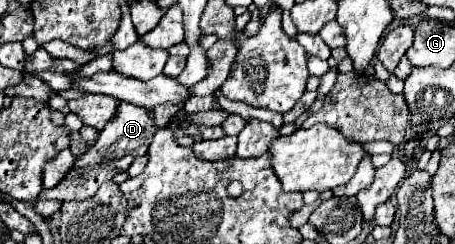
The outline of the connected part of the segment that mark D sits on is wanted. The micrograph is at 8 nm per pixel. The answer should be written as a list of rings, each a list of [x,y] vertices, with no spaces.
[[[119,101],[117,109],[121,109],[119,113],[115,113],[115,117],[109,121],[109,125],[105,125],[105,129],[101,131],[97,143],[93,147],[89,147],[87,153],[79,155],[73,169],[67,173],[67,177],[53,189],[43,189],[40,199],[57,199],[61,203],[65,201],[83,201],[83,199],[89,199],[97,193],[97,189],[113,179],[117,173],[123,173],[129,169],[131,161],[139,155],[145,155],[151,141],[153,141],[153,135],[157,131],[157,125],[153,123],[153,113],[149,109],[141,109],[137,105],[131,105],[131,103],[125,103],[125,101]]]

